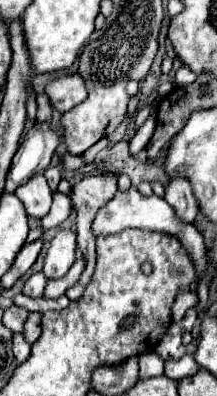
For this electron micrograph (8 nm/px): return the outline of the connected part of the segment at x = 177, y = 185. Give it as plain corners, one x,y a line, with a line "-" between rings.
174,176
166,186
166,202
174,208
176,216
184,222
194,222
198,214
198,204
192,194
190,180
184,176

